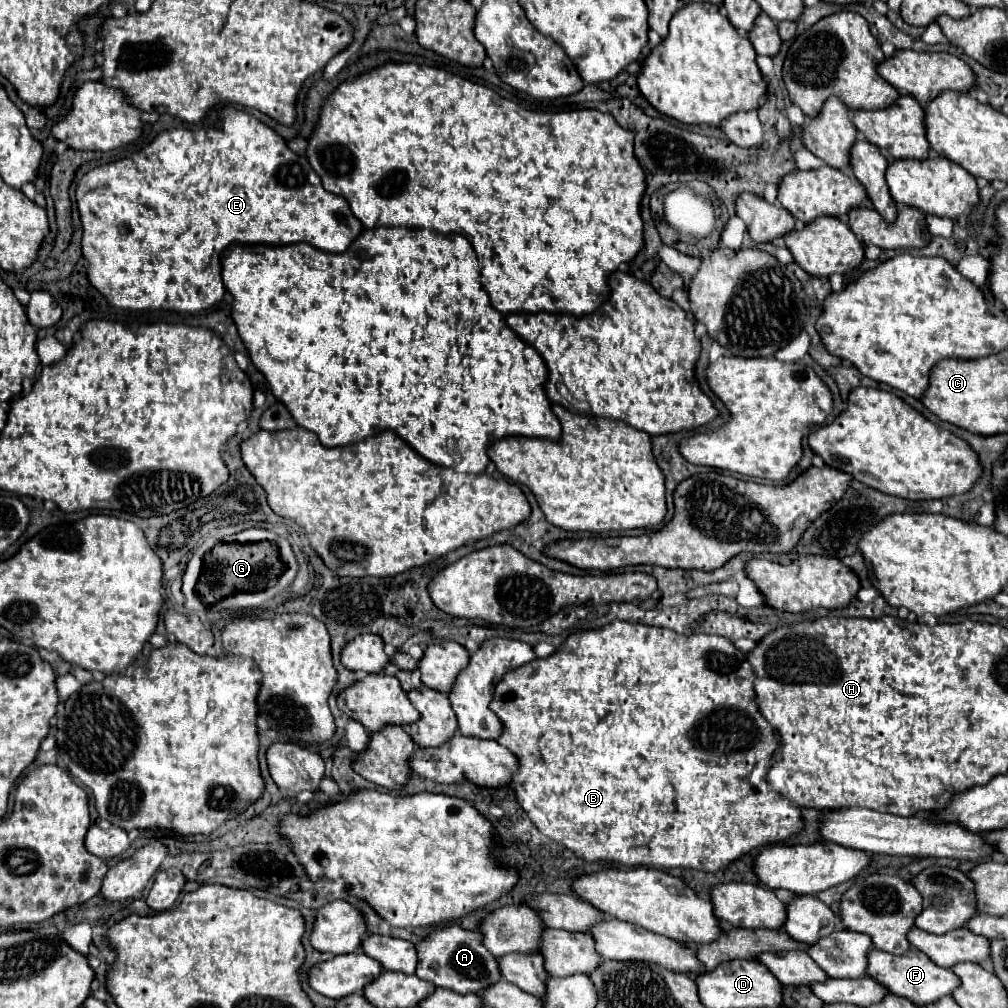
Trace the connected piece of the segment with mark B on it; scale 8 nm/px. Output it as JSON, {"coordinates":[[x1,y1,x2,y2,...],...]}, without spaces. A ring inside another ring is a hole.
{"coordinates":[[612,621,600,629,588,629,568,635,564,645,546,659,534,659,528,665,508,671,498,687,494,687,494,699,490,709,502,723,502,735,496,739,518,757,518,771,512,775,512,789,516,801,528,813,538,831,552,837,556,843,568,847,586,861,610,859,624,865,644,867,690,867,700,871,724,869,730,861,742,857,750,849,766,847,796,835,802,829,800,807,790,799,772,791,766,783,770,759,776,749,774,729,760,715,754,703,752,667,746,663,746,655,738,651,730,639,714,635,678,635,666,627,652,627,630,621]]}

